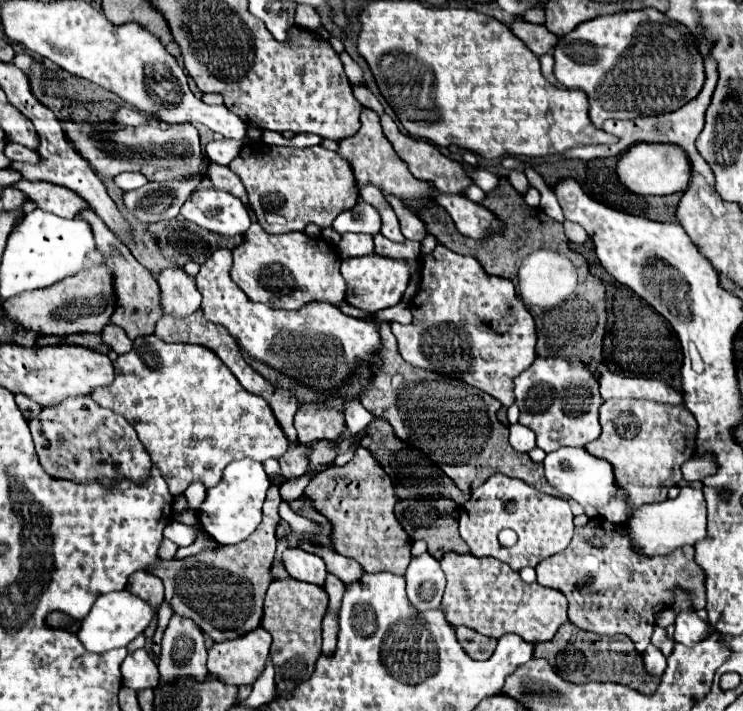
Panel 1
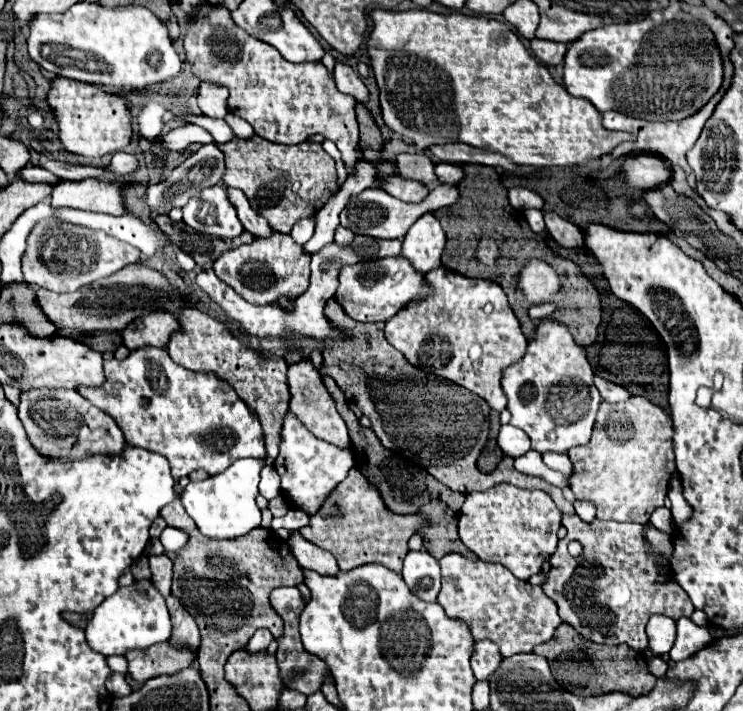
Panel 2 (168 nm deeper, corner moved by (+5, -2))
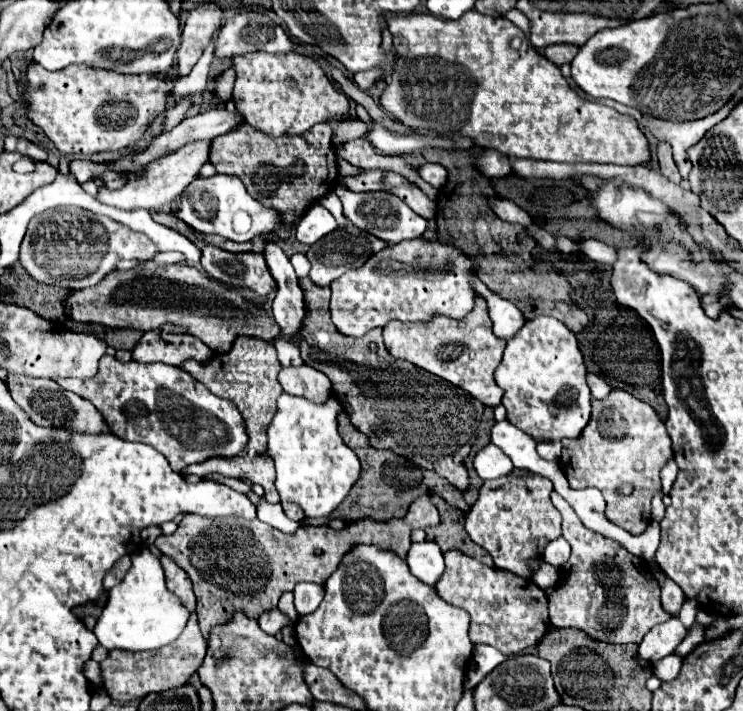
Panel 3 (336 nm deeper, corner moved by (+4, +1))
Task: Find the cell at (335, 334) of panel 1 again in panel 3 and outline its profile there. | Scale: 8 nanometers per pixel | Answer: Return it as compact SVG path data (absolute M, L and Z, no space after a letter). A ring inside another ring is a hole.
M347 222L343 228L339 228L337 232L333 232L333 234L327 234L325 238L321 238L319 242L315 242L311 248L309 248L309 252L307 252L307 258L309 258L309 262L311 262L311 280L317 284L317 286L329 286L335 278L339 278L343 272L347 272L349 268L359 268L359 266L363 266L367 260L369 260L369 256L371 254L375 254L377 250L381 250L381 248L385 248L387 246L387 242L381 242L381 240L377 240L375 236L371 236L371 234L363 234L357 226L353 226L351 222Z

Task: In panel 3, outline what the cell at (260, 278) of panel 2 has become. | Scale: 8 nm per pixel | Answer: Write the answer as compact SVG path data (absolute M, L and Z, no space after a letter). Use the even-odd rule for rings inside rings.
M205 246L201 250L201 266L211 278L227 286L249 288L259 296L267 296L275 290L275 280L263 254L233 254L217 246Z

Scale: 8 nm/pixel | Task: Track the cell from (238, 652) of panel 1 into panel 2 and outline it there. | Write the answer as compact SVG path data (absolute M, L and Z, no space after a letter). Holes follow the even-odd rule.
M258 629L252 637L250 637L250 641L248 641L248 645L246 645L246 651L252 655L252 653L260 653L260 651L264 651L268 645L270 645L270 641L272 641L274 637L272 637L272 633L268 631L268 629Z

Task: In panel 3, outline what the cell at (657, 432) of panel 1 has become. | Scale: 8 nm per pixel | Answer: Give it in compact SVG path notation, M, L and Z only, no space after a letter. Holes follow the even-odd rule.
M611 390L611 394L603 400L591 400L591 420L585 426L585 430L581 432L579 438L575 440L563 440L563 452L559 458L559 466L565 472L569 486L573 490L579 488L587 488L587 486L595 486L603 492L605 502L607 502L607 518L615 524L625 528L629 534L641 534L647 524L651 522L651 498L657 490L661 490L661 480L659 480L659 470L673 458L673 450L671 450L671 438L665 430L665 424L657 418L655 410L633 398L629 392L625 390ZM621 484L633 484L635 490L631 496L619 496L615 490Z

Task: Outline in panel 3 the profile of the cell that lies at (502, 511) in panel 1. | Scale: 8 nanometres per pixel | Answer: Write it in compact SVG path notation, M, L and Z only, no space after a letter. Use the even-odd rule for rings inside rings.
M509 474L497 480L483 482L479 500L467 514L465 530L475 544L491 554L497 568L529 578L531 572L527 562L531 558L543 556L545 546L561 536L561 514L551 504L551 490L551 482L547 482L547 478L539 474Z

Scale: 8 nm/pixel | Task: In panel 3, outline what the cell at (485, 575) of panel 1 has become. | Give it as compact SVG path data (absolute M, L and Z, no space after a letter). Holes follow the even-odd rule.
M459 550L445 552L445 572L435 590L447 604L469 612L469 636L473 644L489 644L503 654L517 654L539 642L547 632L547 594L533 580L489 568Z

